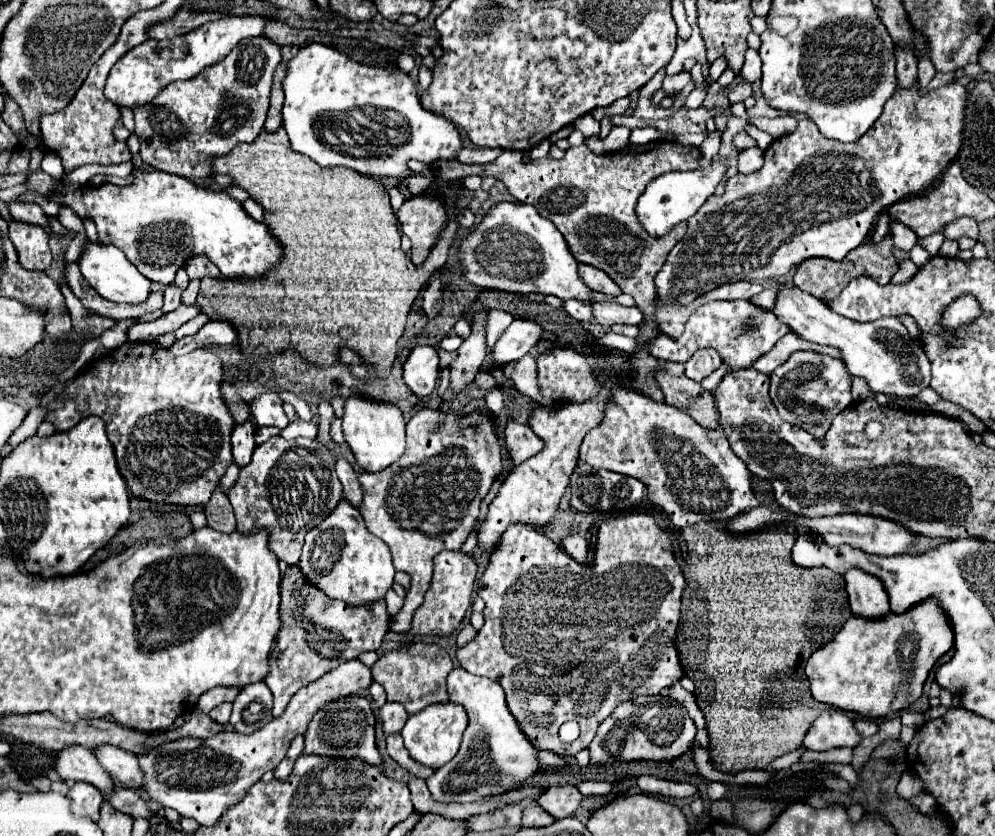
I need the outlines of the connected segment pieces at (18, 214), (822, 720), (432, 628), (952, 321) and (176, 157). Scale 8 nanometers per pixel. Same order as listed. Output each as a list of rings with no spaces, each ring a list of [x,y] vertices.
[[[8,202],[8,208],[10,208],[14,220],[26,220],[26,224],[42,224],[42,228],[46,228],[46,234],[52,236],[52,228],[48,224],[48,218],[42,214],[42,208],[38,204]]]
[[[826,710],[810,726],[804,738],[804,746],[808,750],[826,752],[832,748],[842,748],[842,746],[856,748],[860,740],[862,736],[856,732],[854,722],[846,714],[838,710]]]
[[[460,550],[440,552],[434,558],[432,586],[426,592],[424,602],[416,608],[412,616],[412,628],[406,634],[408,636],[450,636],[466,616],[466,610],[472,602],[476,572],[478,572],[478,566],[472,560],[472,556],[462,554]]]
[[[960,296],[956,302],[948,306],[948,310],[942,316],[944,326],[960,326],[966,322],[972,322],[978,316],[978,302],[974,296]]]
[[[256,36],[242,40],[220,64],[210,66],[200,76],[174,82],[164,88],[152,104],[134,110],[144,164],[178,176],[212,178],[212,160],[226,156],[240,142],[254,142],[262,132],[272,76],[280,62],[280,46]]]

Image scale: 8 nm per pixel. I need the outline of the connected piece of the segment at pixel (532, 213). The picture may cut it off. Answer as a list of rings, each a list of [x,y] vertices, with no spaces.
[[[500,202],[494,206],[482,224],[474,228],[472,234],[462,238],[460,246],[460,270],[462,276],[478,288],[514,292],[514,294],[552,294],[560,300],[582,300],[592,306],[592,314],[598,324],[634,324],[642,322],[642,312],[634,308],[620,306],[616,302],[598,302],[594,300],[590,288],[582,282],[578,274],[578,262],[570,256],[566,248],[566,240],[558,232],[558,228],[542,218],[536,208],[528,204],[510,204]]]

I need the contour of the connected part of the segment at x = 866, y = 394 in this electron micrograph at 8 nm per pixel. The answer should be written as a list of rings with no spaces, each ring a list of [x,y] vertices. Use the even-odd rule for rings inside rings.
[[[852,378],[852,398],[854,400],[872,398],[872,390],[868,388],[868,384],[862,378]]]

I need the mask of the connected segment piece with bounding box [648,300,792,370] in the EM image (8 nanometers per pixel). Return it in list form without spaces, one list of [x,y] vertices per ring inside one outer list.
[[[750,300],[708,302],[690,316],[690,320],[686,322],[686,330],[678,340],[670,340],[670,336],[658,336],[648,344],[648,348],[660,360],[670,362],[688,362],[696,350],[714,348],[724,364],[728,364],[732,370],[740,370],[750,368],[760,356],[770,352],[774,344],[788,332],[792,332],[790,326],[782,324],[772,310],[758,308]]]

